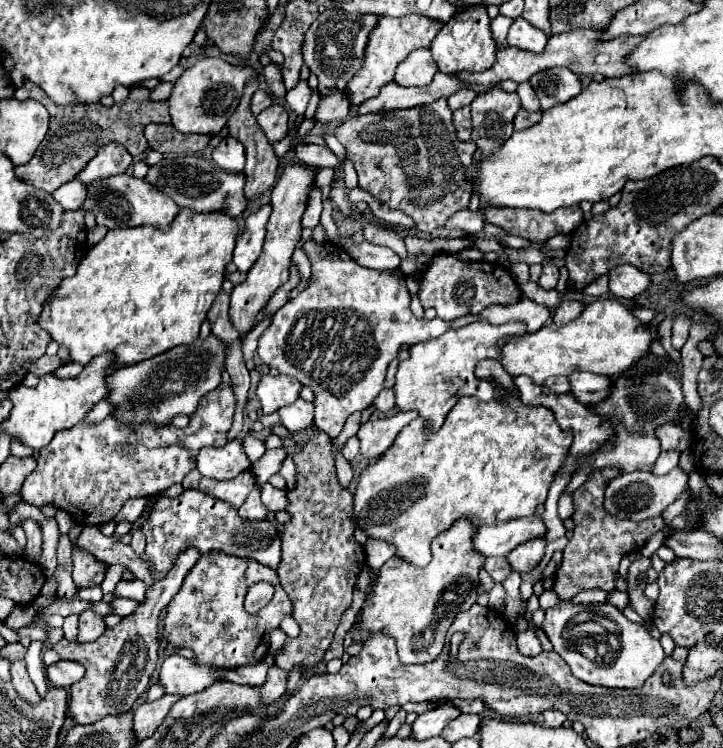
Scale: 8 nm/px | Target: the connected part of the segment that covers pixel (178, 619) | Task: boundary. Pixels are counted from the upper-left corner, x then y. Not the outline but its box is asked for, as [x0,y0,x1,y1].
[162,551,292,669]

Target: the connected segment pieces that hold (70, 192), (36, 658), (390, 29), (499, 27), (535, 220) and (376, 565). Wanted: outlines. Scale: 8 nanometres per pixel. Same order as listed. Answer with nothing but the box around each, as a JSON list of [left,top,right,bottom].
[[52,179,88,211],[25,641,47,696],[346,15,442,105],[492,15,512,47],[488,205,582,241],[366,539,394,571]]

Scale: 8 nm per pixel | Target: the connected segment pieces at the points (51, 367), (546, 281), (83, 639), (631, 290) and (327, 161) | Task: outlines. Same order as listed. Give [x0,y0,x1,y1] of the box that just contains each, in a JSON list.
[[30,355,60,377],[538,265,560,289],[76,611,106,643],[610,265,650,299],[294,145,338,169]]

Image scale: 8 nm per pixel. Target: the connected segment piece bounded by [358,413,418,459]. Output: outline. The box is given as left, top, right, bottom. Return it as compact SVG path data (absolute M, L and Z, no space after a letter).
M408 413L408 415L392 415L388 419L366 421L358 431L360 453L366 459L376 459L378 455L382 455L392 445L392 439L396 437L396 433L416 417L418 415Z

